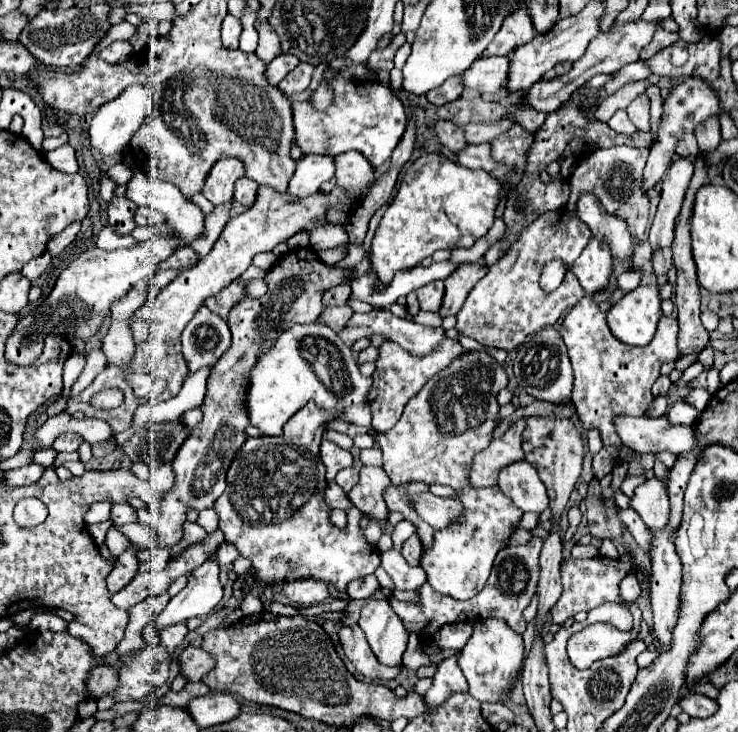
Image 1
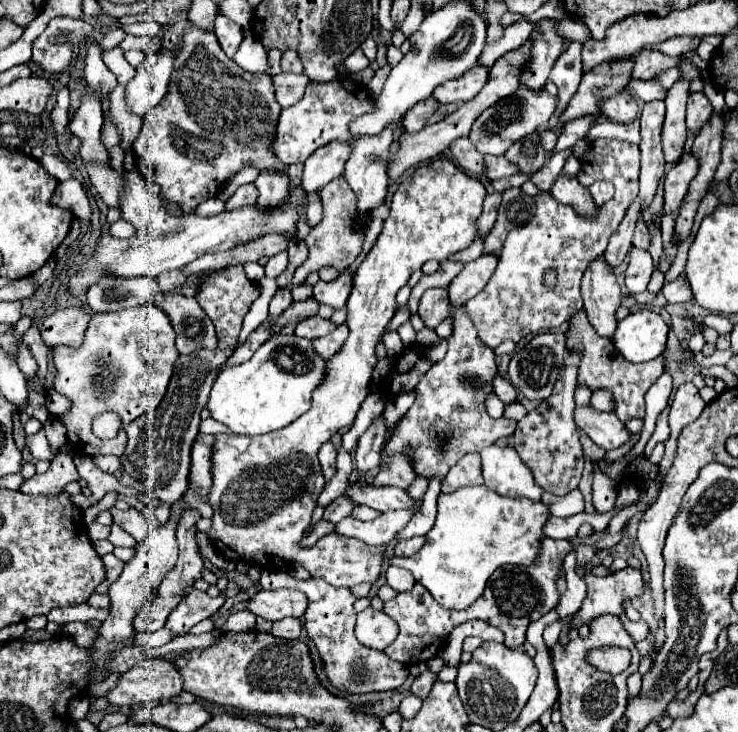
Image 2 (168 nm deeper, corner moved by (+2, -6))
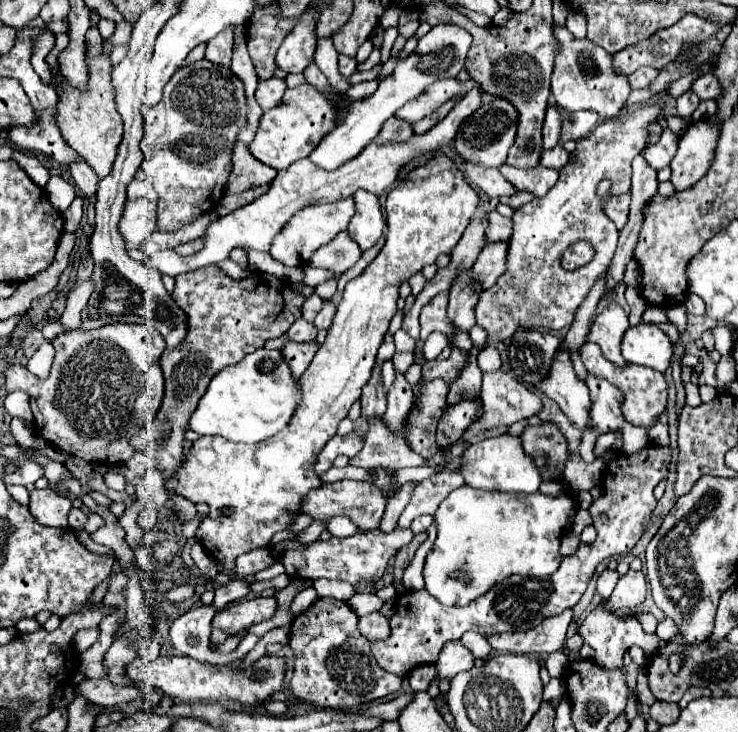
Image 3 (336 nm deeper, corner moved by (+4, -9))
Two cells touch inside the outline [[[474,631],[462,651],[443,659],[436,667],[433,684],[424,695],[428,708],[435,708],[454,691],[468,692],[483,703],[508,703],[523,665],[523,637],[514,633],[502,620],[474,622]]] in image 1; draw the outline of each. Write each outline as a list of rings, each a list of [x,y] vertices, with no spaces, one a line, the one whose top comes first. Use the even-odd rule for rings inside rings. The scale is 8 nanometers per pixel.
[[[489,618],[473,624],[473,634],[460,651],[458,659],[459,667],[468,684],[468,693],[480,704],[508,703],[523,665],[523,637],[514,633],[502,620]]]
[[[460,652],[443,659],[436,667],[437,672],[432,678],[433,684],[424,695],[424,703],[428,708],[435,708],[445,701],[454,691],[468,692],[468,684],[458,664]]]

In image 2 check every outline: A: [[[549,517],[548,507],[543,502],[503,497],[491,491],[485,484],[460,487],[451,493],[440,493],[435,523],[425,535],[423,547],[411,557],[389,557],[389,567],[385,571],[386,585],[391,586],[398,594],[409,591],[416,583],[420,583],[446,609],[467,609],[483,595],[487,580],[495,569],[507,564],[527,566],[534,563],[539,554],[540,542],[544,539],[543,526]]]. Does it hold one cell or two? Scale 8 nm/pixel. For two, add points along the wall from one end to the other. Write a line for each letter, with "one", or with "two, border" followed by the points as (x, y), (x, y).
A: two, border (389, 566), (395, 565), (404, 568), (412, 575), (416, 582)

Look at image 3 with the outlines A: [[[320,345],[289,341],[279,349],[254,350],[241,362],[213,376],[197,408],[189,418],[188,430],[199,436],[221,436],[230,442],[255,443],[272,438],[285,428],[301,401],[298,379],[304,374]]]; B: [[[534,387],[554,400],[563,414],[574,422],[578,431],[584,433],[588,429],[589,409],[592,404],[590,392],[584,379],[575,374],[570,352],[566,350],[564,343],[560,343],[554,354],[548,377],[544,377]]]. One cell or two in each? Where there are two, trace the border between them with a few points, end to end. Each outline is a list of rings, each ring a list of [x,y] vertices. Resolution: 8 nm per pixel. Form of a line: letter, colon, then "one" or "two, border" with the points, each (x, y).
A: two, border (280, 350), (291, 375), (296, 380)
B: one

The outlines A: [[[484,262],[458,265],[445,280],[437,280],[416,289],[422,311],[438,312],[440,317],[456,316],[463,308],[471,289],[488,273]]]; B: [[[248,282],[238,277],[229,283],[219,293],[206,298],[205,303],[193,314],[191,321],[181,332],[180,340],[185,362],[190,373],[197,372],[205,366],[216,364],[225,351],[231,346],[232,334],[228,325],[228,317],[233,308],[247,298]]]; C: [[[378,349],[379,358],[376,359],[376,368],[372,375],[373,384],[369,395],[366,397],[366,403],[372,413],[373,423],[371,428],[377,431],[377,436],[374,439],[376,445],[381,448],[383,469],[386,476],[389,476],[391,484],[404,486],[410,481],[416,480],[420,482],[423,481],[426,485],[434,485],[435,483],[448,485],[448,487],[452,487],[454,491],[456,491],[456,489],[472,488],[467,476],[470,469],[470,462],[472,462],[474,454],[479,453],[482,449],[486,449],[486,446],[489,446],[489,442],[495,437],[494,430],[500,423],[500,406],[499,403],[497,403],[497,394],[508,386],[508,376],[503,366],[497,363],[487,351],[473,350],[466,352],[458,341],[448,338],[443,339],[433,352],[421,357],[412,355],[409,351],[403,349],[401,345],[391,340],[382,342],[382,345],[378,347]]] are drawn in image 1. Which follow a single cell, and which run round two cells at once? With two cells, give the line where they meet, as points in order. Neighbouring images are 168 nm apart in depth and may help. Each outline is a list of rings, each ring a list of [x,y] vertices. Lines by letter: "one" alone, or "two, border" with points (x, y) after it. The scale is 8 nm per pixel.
A: two, border (444, 280), (442, 302), (440, 309), (437, 311)
B: two, border (204, 303), (215, 313), (227, 322)
C: two, border (465, 352), (454, 357), (422, 385), (404, 405), (393, 426), (383, 432), (377, 432)

